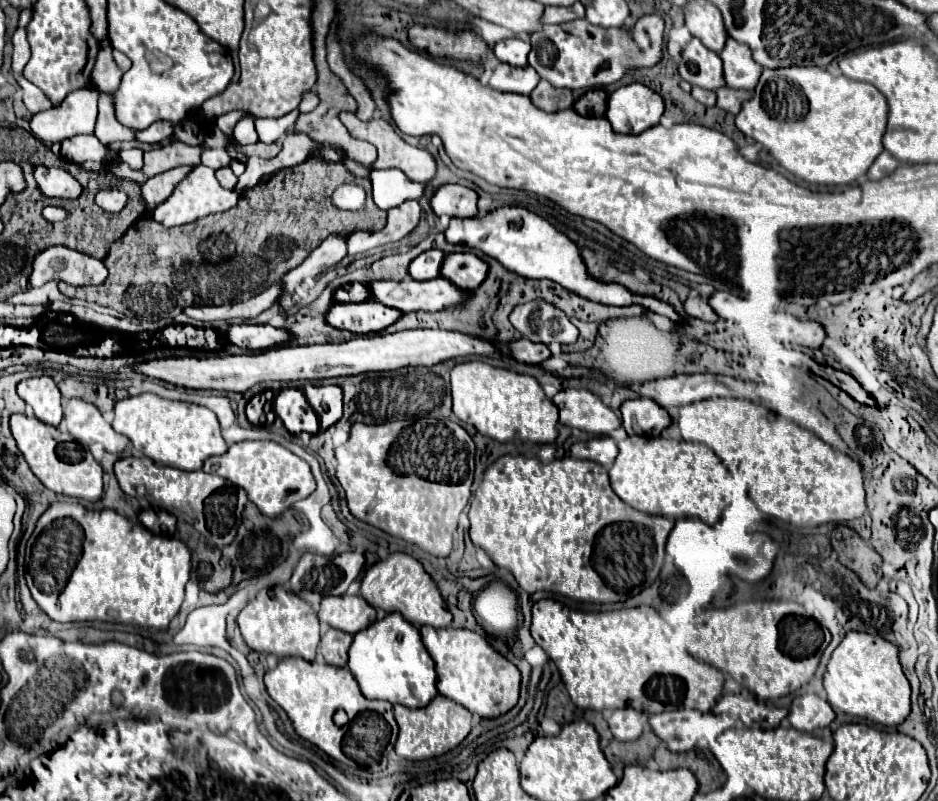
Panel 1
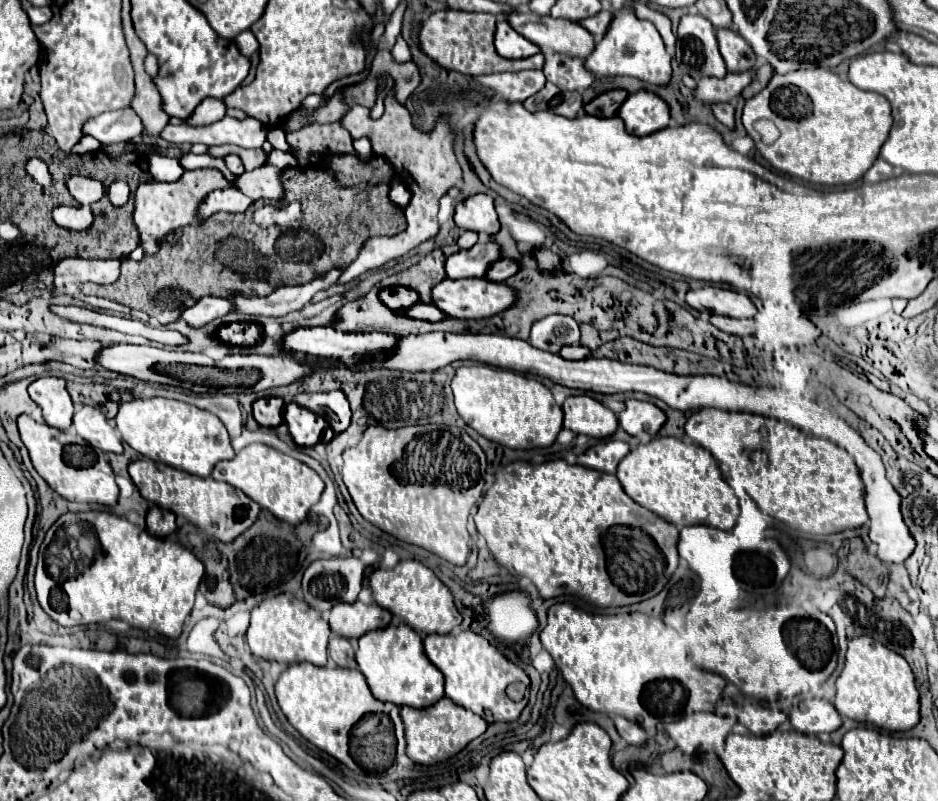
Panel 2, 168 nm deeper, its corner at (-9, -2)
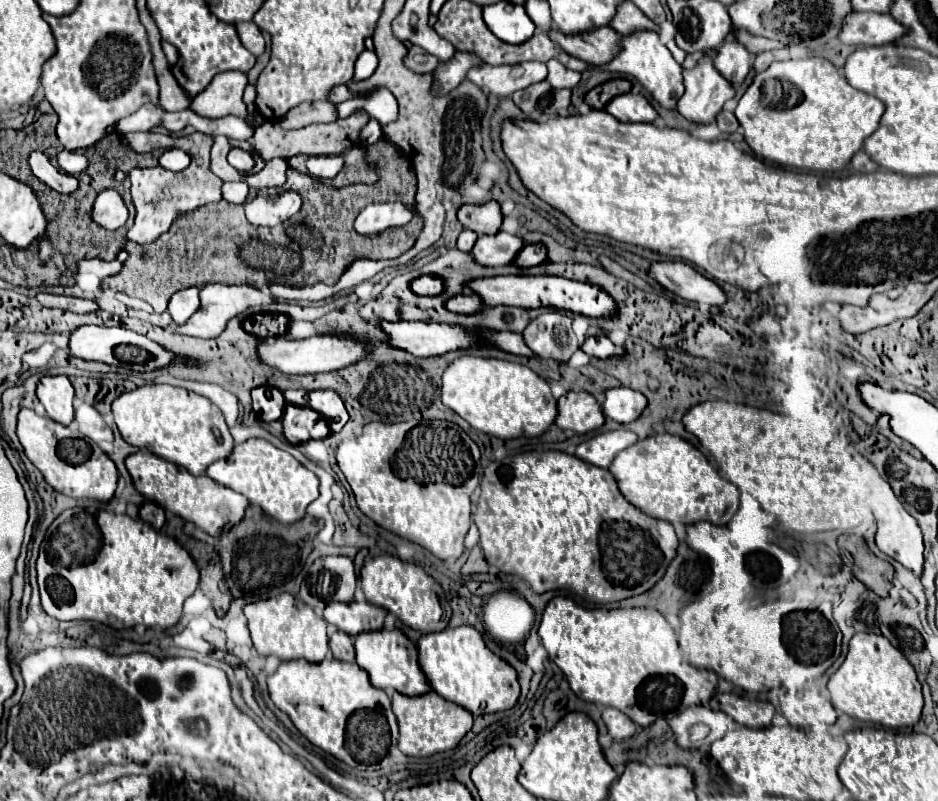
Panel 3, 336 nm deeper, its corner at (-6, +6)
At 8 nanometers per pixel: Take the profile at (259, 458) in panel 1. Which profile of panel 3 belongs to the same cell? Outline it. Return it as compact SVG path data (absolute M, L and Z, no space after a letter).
M252 438L252 440L246 440L244 444L234 446L230 456L210 464L206 474L214 482L218 482L234 492L240 492L242 496L248 498L250 504L260 506L270 518L274 518L282 524L294 524L300 518L304 518L308 504L318 498L316 474L310 472L308 468L304 468L288 452L284 452L260 438Z

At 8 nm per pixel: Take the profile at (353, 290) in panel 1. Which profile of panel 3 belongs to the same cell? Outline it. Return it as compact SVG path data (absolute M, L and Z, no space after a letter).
M422 276L412 282L412 290L422 296L426 296L426 294L436 296L436 294L442 294L446 290L446 286L444 286L444 280L438 276Z

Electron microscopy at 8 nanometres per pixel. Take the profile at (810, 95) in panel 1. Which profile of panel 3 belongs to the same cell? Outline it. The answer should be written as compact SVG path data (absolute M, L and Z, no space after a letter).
M802 58L772 62L764 72L758 72L748 90L738 100L736 118L744 128L744 140L752 152L772 164L812 170L812 172L836 172L842 170L850 158L862 148L864 140L876 132L884 114L884 104L874 96L852 88L846 78L824 58Z

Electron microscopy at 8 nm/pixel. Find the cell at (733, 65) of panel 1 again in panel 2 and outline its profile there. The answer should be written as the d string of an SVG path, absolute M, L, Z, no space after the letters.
M751 68L749 72L739 72L739 74L727 74L725 78L703 78L697 82L695 96L703 104L729 102L733 96L739 96L741 90L753 82L755 70L757 68Z

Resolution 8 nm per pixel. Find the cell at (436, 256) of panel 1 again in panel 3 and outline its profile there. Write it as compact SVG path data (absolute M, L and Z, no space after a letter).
M498 232L496 236L478 236L478 242L472 250L472 256L478 264L486 266L508 266L514 262L514 256L524 248L522 236Z

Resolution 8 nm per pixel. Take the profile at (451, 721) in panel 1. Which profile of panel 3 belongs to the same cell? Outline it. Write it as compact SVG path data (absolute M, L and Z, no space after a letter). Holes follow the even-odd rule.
M432 690L422 696L414 696L414 698L394 692L392 694L392 712L396 714L398 726L400 726L398 748L406 756L424 758L424 756L452 750L464 738L464 734L472 728L472 714L466 708L462 708L454 702L448 702L448 700L442 700L442 696L438 696ZM428 728L432 734L428 734Z

